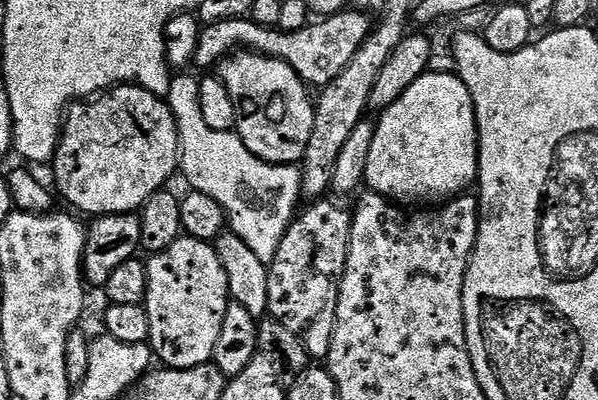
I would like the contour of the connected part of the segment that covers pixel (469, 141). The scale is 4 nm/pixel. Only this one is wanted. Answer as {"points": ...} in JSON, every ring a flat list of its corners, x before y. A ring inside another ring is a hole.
{"points":[[428,72,421,75,417,80,413,80,413,84,409,84,409,88,405,88,405,92,398,100,389,107,388,110,382,111,378,115,375,122,375,135,373,136,373,148,369,148,369,164,365,164,365,182,374,193,384,194,386,198,394,200,399,204,411,204,414,198,439,198,438,200,450,200,456,196,462,195,464,192,476,185,479,176,479,125,477,124,477,116,475,115,475,101,469,88,464,84,463,79,458,73,451,74,434,74]]}

